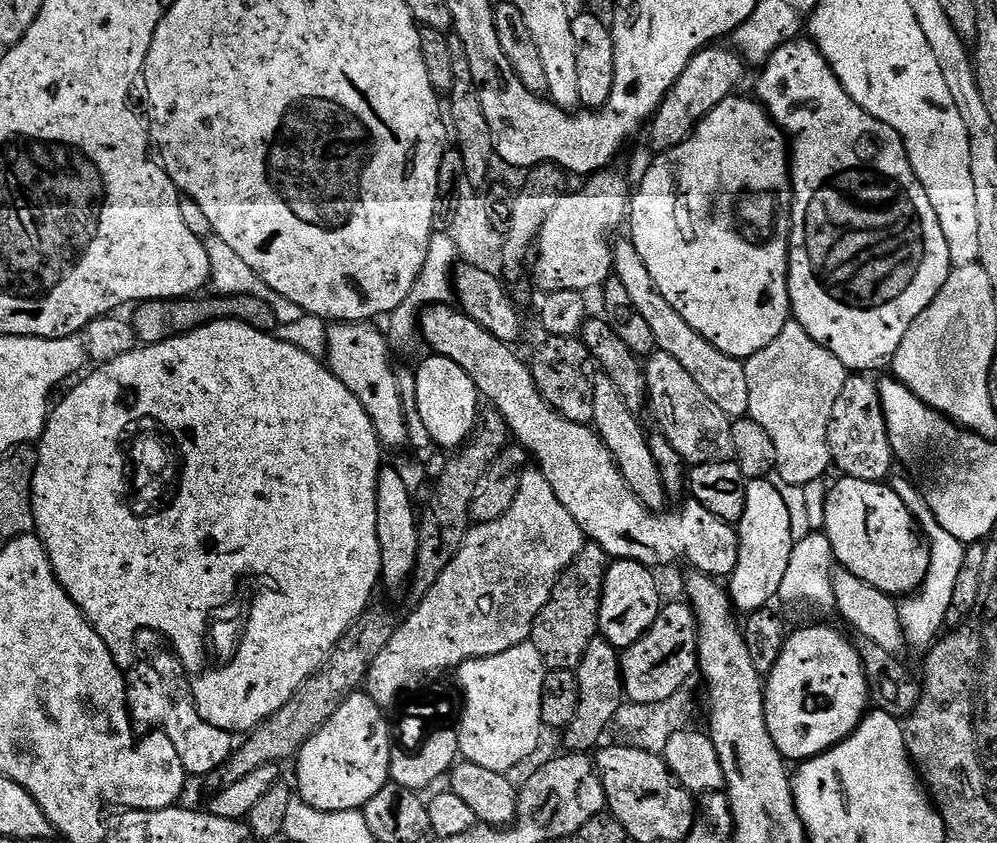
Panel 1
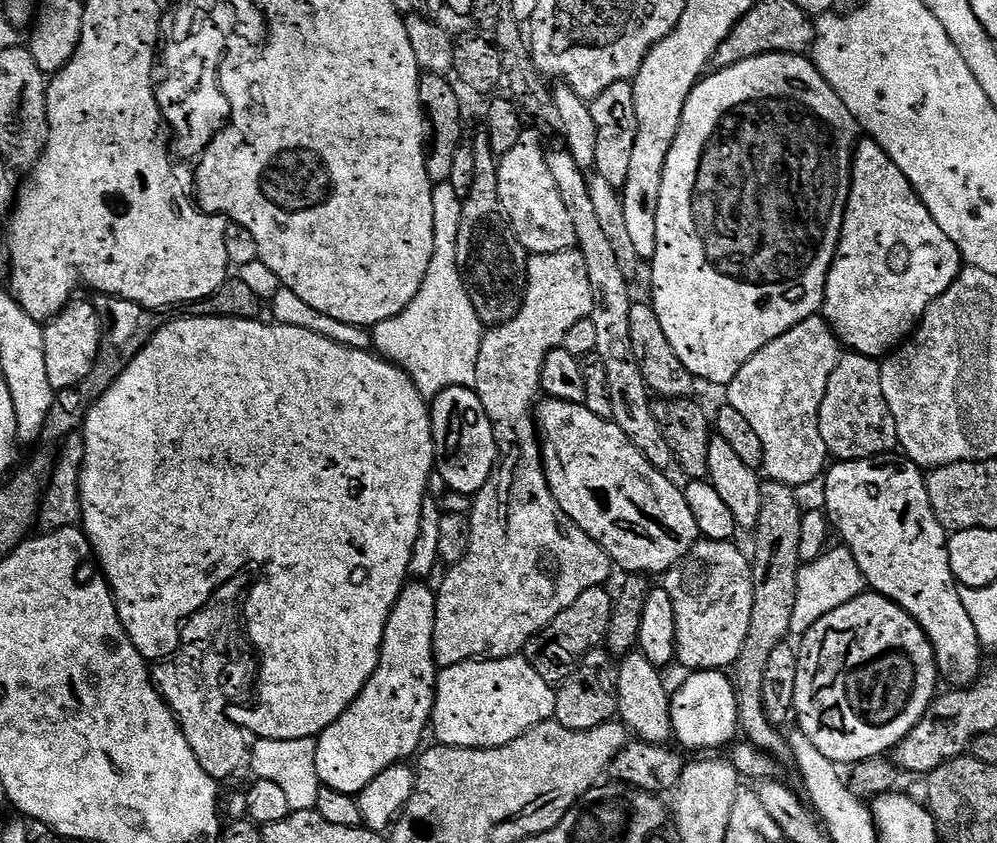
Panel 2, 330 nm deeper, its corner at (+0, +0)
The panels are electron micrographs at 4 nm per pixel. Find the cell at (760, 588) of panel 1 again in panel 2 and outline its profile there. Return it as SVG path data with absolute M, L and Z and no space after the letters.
M723 671L692 672L687 681L683 683L682 690L674 693L672 701L672 735L675 743L681 749L693 748L696 754L708 754L711 748L720 748L731 745L738 736L738 706L736 705L736 687L731 679L728 680Z

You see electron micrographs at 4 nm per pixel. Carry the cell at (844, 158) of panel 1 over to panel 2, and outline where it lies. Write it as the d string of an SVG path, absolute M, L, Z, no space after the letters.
M871 138L861 139L852 154L852 185L848 191L848 205L844 211L840 241L832 259L832 269L828 271L826 290L824 291L822 315L828 321L832 331L835 332L836 339L840 341L845 349L863 356L883 358L889 355L912 335L916 325L924 317L925 310L956 281L961 267L962 261L958 246L954 246L954 242L950 242L950 238L946 238L946 234L942 234L942 226L938 226L938 222L934 222L934 218L930 218L930 210L926 210L926 206L918 198L918 194L914 190L914 186L910 186L906 174L902 174L902 170L898 170L898 166L894 166L894 162L888 157L886 150L882 150L882 146L878 146L876 140Z

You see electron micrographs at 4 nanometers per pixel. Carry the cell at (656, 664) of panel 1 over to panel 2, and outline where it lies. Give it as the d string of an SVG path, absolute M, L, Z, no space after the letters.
M699 539L694 547L674 565L669 572L663 573L662 586L666 594L670 594L670 602L674 602L674 626L676 627L676 660L692 672L715 672L728 670L733 667L742 654L742 646L746 643L746 634L750 634L750 614L754 611L754 582L752 581L752 565L746 552L735 548L732 540L706 540Z

